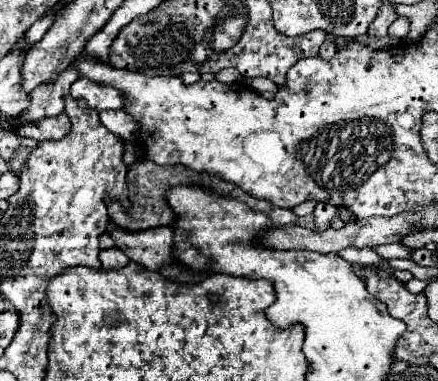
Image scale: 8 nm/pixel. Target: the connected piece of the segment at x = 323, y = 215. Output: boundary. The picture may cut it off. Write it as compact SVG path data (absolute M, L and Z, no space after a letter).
M317 204L315 208L315 230L323 232L331 226L331 222L337 218L337 208L331 204Z

